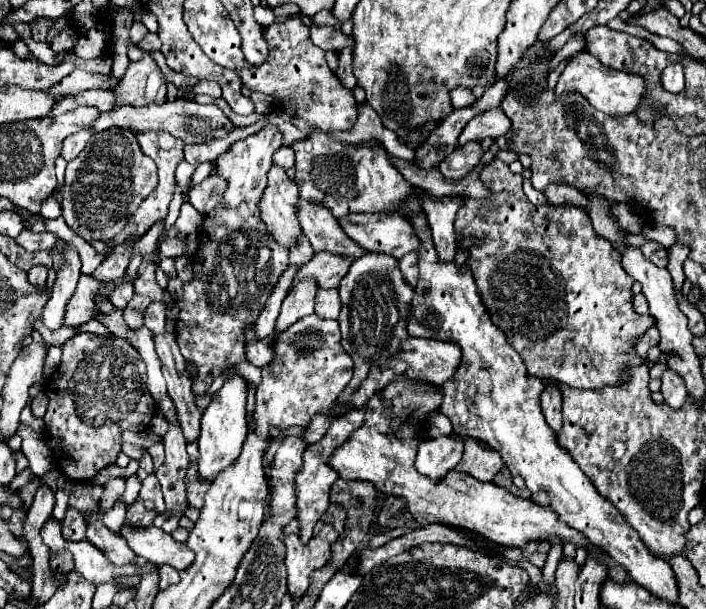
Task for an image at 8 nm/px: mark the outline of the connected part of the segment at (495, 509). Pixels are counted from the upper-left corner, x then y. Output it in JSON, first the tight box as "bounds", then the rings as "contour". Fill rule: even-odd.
{"bounds":[332,379,588,547],"contour":[[[408,379],[394,381],[380,389],[368,401],[368,419],[364,427],[360,427],[360,431],[356,431],[348,443],[334,451],[332,469],[336,469],[342,479],[372,481],[382,493],[404,497],[408,501],[408,511],[420,525],[446,523],[452,527],[464,527],[492,543],[502,543],[506,547],[524,547],[530,539],[550,537],[558,537],[562,543],[572,541],[574,545],[588,543],[588,539],[584,539],[584,535],[580,535],[576,529],[560,523],[552,507],[542,507],[532,499],[514,497],[508,489],[498,487],[496,483],[482,483],[456,469],[450,469],[438,481],[418,473],[414,459],[420,439],[416,439],[414,427],[422,425],[430,413],[438,411],[442,399],[442,387],[412,383]]]}

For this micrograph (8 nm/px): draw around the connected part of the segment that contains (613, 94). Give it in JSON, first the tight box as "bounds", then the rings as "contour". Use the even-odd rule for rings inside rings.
{"bounds":[554,49,644,115],"contour":[[[586,49],[578,51],[568,63],[566,69],[562,71],[558,85],[554,89],[556,97],[566,97],[566,95],[582,95],[594,109],[608,113],[608,115],[628,115],[634,113],[642,95],[644,95],[644,79],[640,79],[638,75],[626,73],[626,71],[618,71],[612,67],[602,65],[592,53],[588,53]]]}

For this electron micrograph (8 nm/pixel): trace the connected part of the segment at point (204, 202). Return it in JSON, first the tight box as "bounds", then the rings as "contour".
{"bounds":[190,175,226,213],"contour":[[[210,175],[208,179],[204,179],[200,185],[196,185],[190,191],[190,203],[200,211],[200,213],[210,213],[216,203],[220,203],[222,195],[226,191],[226,179],[218,177],[218,175]]]}

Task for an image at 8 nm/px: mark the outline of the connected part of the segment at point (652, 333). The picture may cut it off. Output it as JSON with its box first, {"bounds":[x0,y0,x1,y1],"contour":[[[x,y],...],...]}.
{"bounds":[634,325,658,359],"contour":[[[652,325],[646,333],[640,335],[640,339],[636,339],[636,345],[634,345],[634,351],[640,359],[646,359],[646,353],[658,343],[658,331],[656,331],[656,325]]]}

